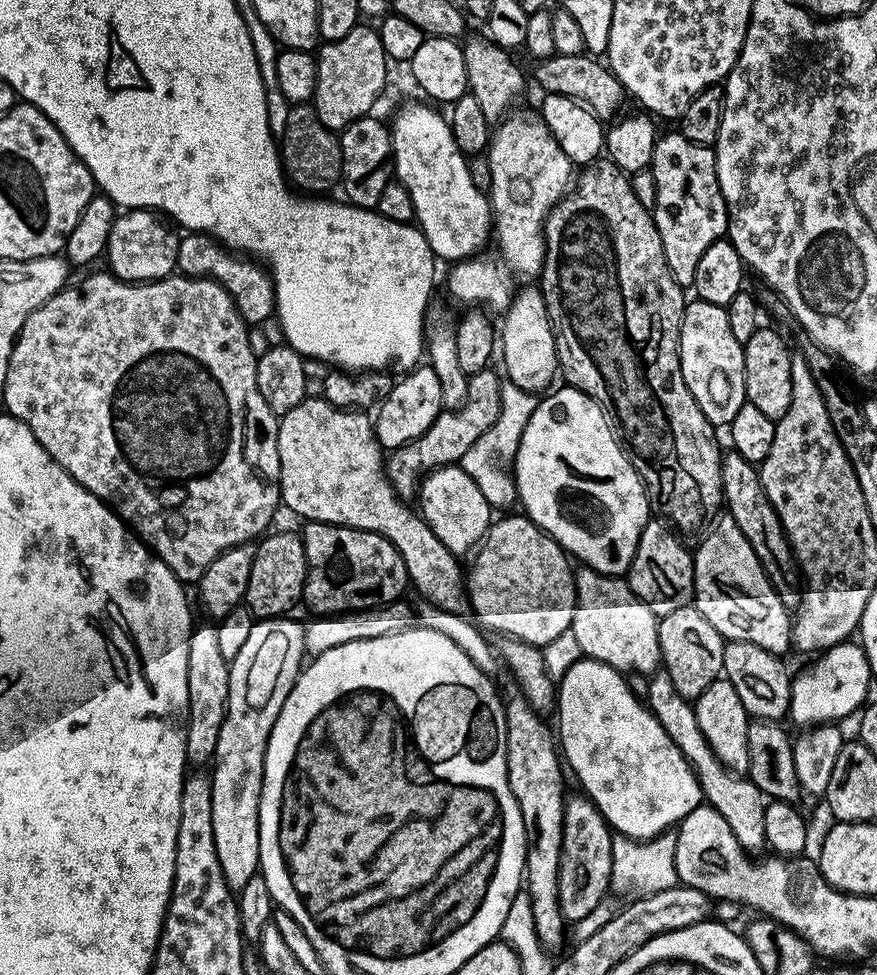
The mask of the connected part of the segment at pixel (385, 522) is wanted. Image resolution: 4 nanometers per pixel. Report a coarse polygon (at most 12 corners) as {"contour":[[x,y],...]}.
{"contour":[[364,412],[278,420],[280,499],[385,536],[421,601],[469,611],[466,572],[388,481]]}

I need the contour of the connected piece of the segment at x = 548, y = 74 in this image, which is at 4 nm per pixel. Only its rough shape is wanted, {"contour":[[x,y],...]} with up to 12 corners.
{"contour":[[562,54],[536,60],[541,93],[617,119],[624,87],[603,59]]}

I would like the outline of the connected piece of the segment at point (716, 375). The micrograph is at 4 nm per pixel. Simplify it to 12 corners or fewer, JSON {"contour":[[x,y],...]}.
{"contour":[[692,298],[682,378],[714,426],[742,410],[744,345],[725,305]]}

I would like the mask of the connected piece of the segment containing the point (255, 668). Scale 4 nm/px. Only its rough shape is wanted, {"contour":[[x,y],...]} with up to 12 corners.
{"contour":[[257,619],[228,666],[210,775],[214,846],[236,894],[260,871],[274,722],[304,624]]}

